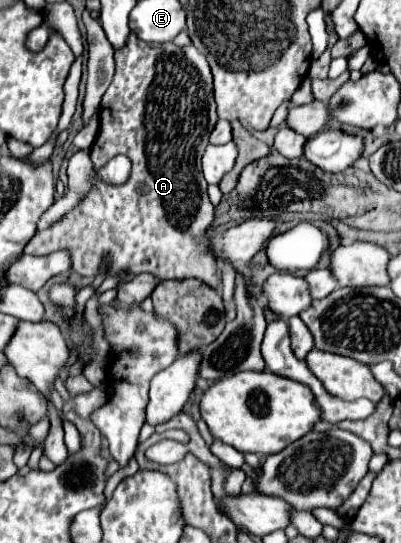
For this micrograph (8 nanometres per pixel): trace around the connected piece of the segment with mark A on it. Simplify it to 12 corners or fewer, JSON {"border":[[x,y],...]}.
{"border":[[194,45],[114,49],[90,149],[122,153],[24,253],[94,277],[198,277],[216,257],[200,165],[216,125]]}

